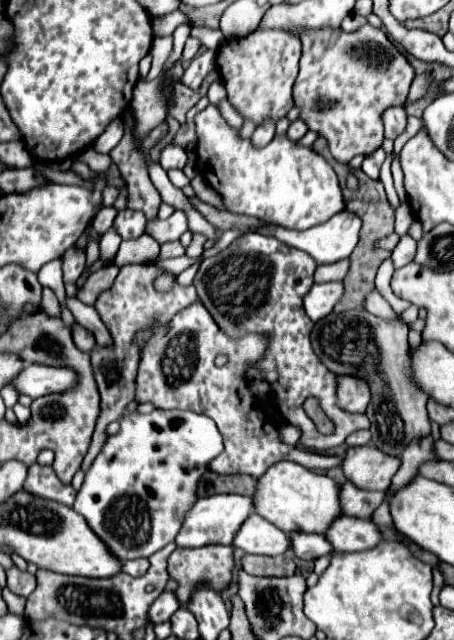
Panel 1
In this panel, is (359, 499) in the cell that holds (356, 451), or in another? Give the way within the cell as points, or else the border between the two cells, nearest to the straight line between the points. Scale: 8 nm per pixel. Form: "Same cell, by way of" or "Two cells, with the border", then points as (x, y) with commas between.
Two cells, with the border (348, 481), (351, 482), (351, 484), (357, 486), (357, 488), (363, 490), (387, 492)

